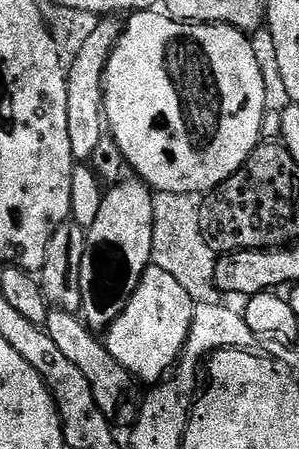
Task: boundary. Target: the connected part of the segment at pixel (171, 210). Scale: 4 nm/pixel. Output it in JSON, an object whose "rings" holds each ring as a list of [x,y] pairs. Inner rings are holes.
{"rings":[[[156,192],[153,198],[153,252],[151,263],[166,270],[186,289],[196,304],[217,303],[222,293],[216,288],[217,253],[204,240],[200,229],[199,195]]]}

